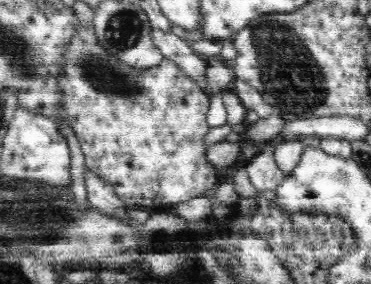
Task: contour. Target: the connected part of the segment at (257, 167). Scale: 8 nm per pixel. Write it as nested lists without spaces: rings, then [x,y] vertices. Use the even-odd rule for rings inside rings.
[[[276,141],[263,144],[258,155],[244,167],[259,195],[274,194],[286,176],[274,159],[275,145]]]

